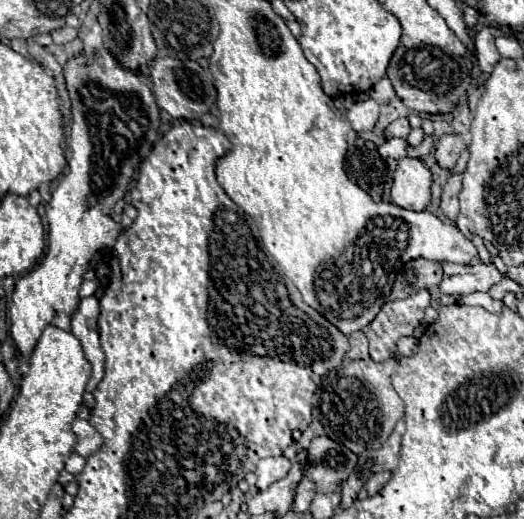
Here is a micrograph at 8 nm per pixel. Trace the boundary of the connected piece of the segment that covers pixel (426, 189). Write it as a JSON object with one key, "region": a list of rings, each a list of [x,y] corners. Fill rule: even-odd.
{"region":[[[404,157],[398,161],[390,199],[394,205],[412,211],[424,211],[430,205],[432,175],[420,159]]]}

